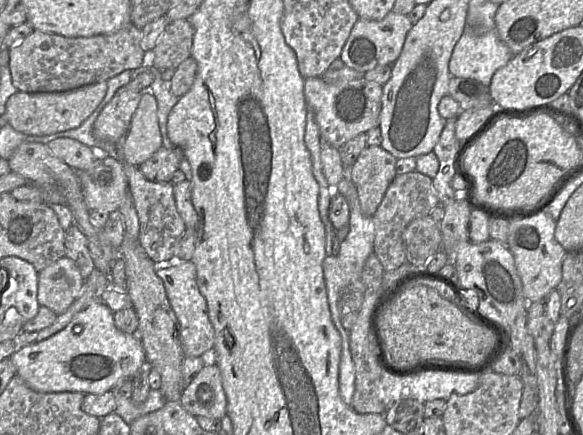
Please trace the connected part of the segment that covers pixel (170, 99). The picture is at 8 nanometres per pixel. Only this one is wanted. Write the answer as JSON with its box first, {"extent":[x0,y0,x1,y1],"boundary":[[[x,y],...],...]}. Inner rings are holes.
{"extent":[150,65,179,149],"boundary":[[[153,65],[150,68],[153,73],[153,81],[150,85],[151,93],[154,94],[157,101],[157,116],[162,136],[162,146],[167,149],[175,147],[167,135],[167,122],[171,109],[175,106],[179,97],[171,93],[170,88],[165,86],[165,81],[162,79],[162,73]]]}

